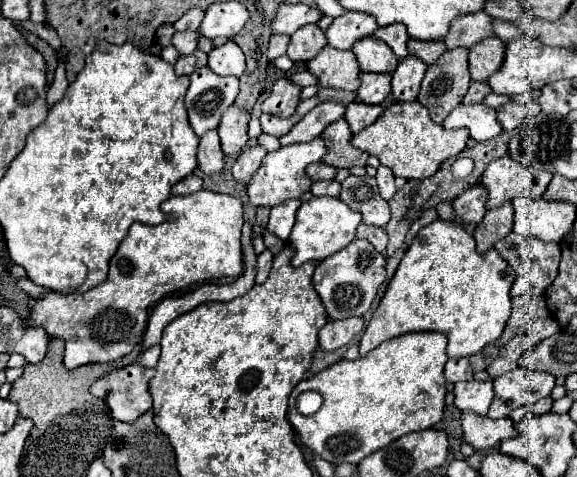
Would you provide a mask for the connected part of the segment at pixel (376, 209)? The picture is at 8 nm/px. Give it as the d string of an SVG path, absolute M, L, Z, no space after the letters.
M348 176L342 182L342 194L340 200L348 204L350 210L356 210L362 214L364 224L372 226L386 226L390 220L388 202L382 200L378 192L378 184L370 176Z

